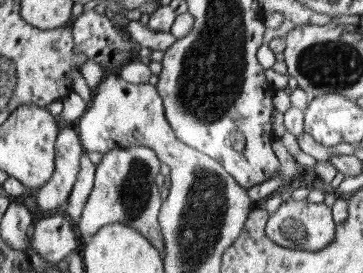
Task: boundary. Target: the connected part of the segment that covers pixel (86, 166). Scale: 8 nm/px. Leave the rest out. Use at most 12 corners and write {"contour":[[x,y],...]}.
{"contour":[[84,152],[64,206],[74,223],[91,194],[96,166]]}

